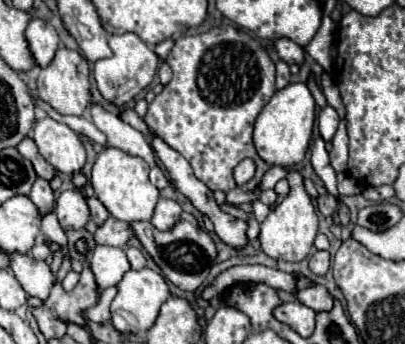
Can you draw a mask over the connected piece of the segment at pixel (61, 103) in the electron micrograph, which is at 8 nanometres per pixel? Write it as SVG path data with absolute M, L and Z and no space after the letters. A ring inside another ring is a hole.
M58 48L54 60L40 70L38 76L38 96L48 102L56 112L60 114L76 114L82 116L82 112L90 106L90 82L88 82L88 64L86 60L76 52L68 48Z

